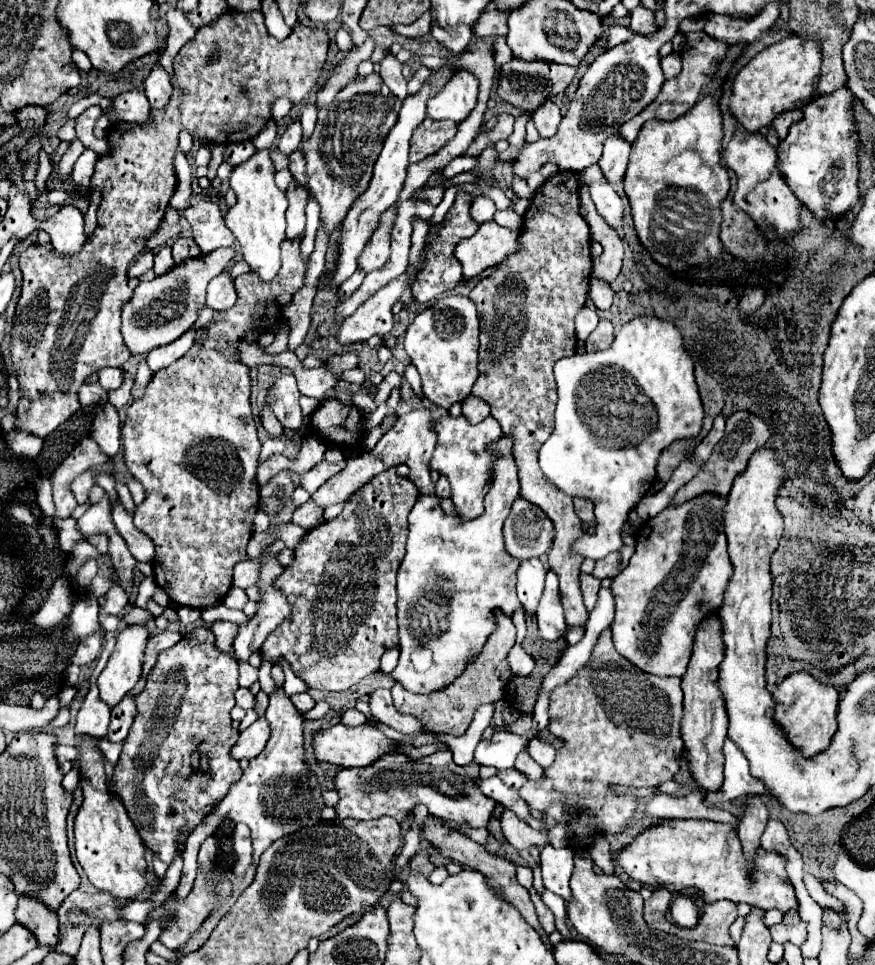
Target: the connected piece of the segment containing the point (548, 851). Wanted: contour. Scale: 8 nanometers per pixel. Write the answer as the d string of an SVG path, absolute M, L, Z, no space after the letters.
M546 844L542 848L542 860L540 860L540 866L542 866L542 878L544 878L544 886L552 892L556 892L558 896L562 896L566 902L570 900L570 888L568 888L568 882L570 882L570 876L572 876L572 868L574 868L574 862L572 862L574 854L568 850L568 848L552 848L550 844Z

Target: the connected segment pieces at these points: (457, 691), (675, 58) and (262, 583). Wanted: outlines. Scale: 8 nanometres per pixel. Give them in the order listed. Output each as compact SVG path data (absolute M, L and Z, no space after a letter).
M496 612L496 630L488 636L482 652L470 662L468 670L464 670L446 688L430 692L430 694L412 694L412 692L404 690L402 684L394 684L392 698L394 698L396 710L400 714L416 716L416 720L422 722L422 732L462 736L468 730L468 726L474 718L474 712L482 704L494 702L502 696L502 680L496 678L496 668L498 668L498 664L502 664L506 660L510 648L514 646L514 638L516 638L516 626L514 626L512 618L504 612Z
M672 52L672 54L664 56L664 58L662 58L662 70L664 70L666 80L676 78L676 76L680 74L680 70L682 70L682 58L680 58L680 54Z
M272 558L270 562L266 562L262 566L262 574L256 584L260 588L260 602L258 602L256 616L250 618L248 624L240 624L238 636L234 640L234 650L240 660L248 660L250 654L258 652L260 646L264 644L266 636L282 620L286 620L290 616L290 606L288 606L284 594L272 586L274 578L280 572L282 572L282 566L276 562L276 558Z

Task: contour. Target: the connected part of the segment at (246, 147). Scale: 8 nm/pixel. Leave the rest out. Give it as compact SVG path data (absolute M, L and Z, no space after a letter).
M244 140L240 144L228 144L224 150L224 162L228 162L230 166L238 166L240 162L248 160L252 154L256 154L256 148L250 140Z

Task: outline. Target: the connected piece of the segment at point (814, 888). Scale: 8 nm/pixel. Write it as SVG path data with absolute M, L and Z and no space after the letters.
M804 874L804 884L806 884L806 890L810 892L810 896L812 896L820 906L834 908L834 910L838 910L840 914L844 914L844 906L842 906L842 902L838 902L838 900L832 898L830 894L826 894L824 888L822 888L822 884L820 884L812 874Z

